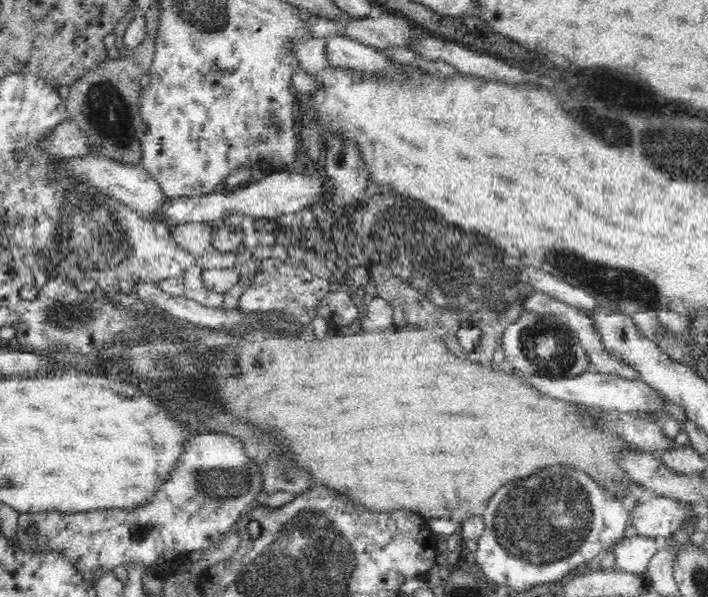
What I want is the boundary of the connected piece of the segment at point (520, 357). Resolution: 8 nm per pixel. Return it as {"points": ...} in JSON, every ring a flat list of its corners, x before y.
{"points":[[536,312,520,314,518,320,503,332,500,342,505,350,504,360,509,366,528,374,565,379,585,372,585,366,589,364,589,359,575,334,553,315,540,315]]}

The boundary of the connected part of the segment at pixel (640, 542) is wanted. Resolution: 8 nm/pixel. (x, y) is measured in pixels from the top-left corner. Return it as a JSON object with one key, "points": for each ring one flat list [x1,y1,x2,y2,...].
{"points":[[641,535,624,538,615,547,616,570,628,574,646,574,650,560,661,548,660,540]]}

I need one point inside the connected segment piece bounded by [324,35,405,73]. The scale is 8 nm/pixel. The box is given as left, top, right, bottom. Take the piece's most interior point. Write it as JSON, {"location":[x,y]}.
{"location":[341,52]}

